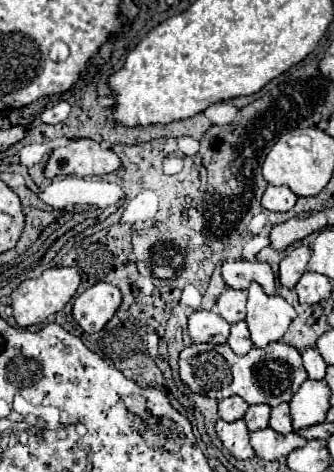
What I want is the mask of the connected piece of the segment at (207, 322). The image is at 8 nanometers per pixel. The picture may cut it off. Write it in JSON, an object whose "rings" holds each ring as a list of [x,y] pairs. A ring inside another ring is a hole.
{"rings":[[[194,311],[188,317],[188,333],[194,343],[226,343],[230,323],[212,311]]]}

